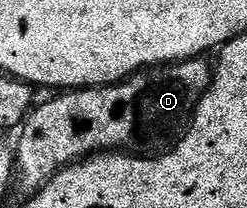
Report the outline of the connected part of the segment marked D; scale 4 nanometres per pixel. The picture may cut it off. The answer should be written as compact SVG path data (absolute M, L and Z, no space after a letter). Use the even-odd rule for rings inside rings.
M202 57L186 58L183 62L173 62L161 66L150 67L146 72L140 72L122 82L114 84L96 84L90 88L71 88L63 94L60 98L51 98L48 102L40 101L38 105L32 109L31 113L27 115L22 127L21 133L23 135L19 138L19 150L17 146L17 186L26 192L34 192L40 190L43 185L49 181L57 172L61 172L66 166L72 165L76 162L82 162L91 157L93 154L100 152L130 152L136 156L158 156L164 152L170 151L171 147L179 141L187 132L187 127L191 125L195 117L195 109L197 104L203 98L203 93L211 86L211 79L213 77L212 63L203 62Z

